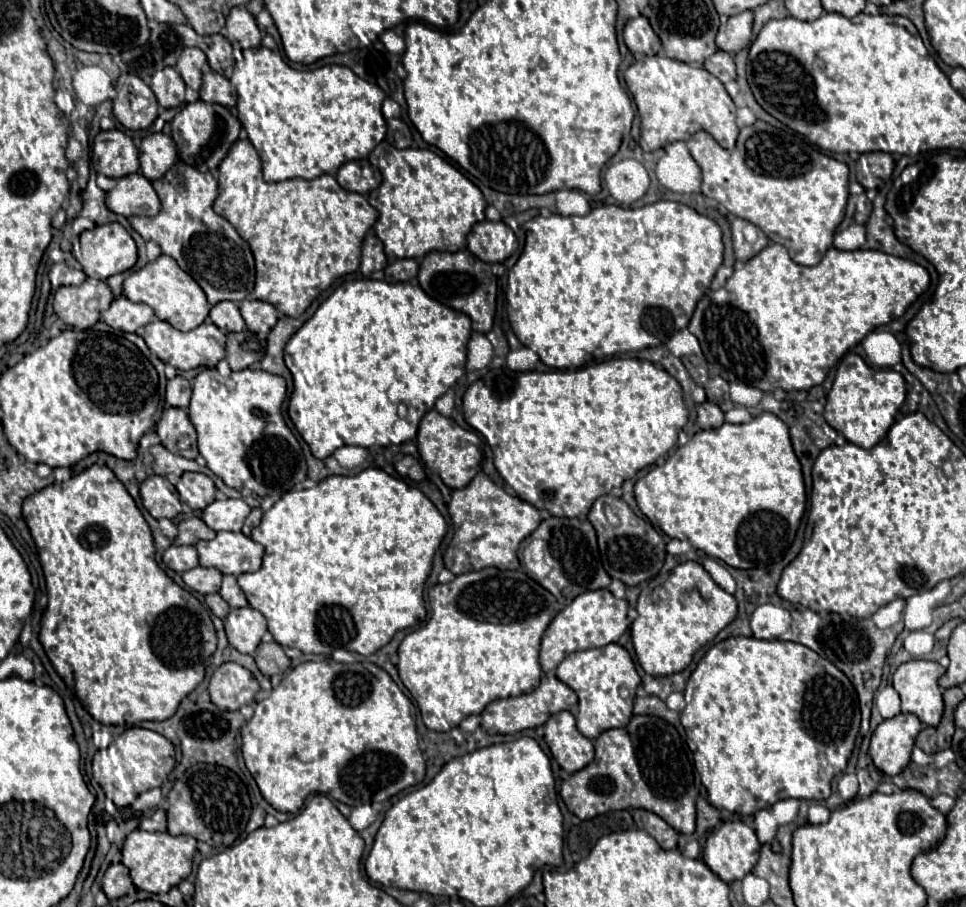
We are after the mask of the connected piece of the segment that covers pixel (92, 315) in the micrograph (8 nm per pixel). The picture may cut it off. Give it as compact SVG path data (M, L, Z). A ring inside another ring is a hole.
M85 279L77 287L61 287L55 293L55 313L57 317L77 329L89 329L99 321L101 311L105 311L113 301L113 293L105 281Z

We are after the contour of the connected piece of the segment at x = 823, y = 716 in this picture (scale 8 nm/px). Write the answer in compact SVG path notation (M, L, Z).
M729 637L725 641L715 643L705 657L699 661L697 669L691 673L683 692L686 707L681 711L681 725L687 729L687 745L695 745L693 758L696 771L701 777L701 782L707 787L709 803L717 809L735 811L741 815L753 815L761 809L771 807L773 803L795 797L795 799L827 799L831 795L831 781L835 775L839 775L851 757L851 751L855 747L855 739L859 733L861 723L861 711L859 711L859 699L855 693L853 683L847 679L843 671L839 671L829 659L817 655L805 645L791 643L791 641L763 641L755 637Z

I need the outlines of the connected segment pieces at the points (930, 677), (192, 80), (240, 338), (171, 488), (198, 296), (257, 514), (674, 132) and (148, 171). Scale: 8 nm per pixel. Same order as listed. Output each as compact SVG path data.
M907 661L897 667L893 687L901 695L901 711L917 715L935 727L943 715L943 695L937 685L945 668L935 661Z
M185 47L179 61L177 61L177 65L175 65L175 69L179 71L179 75L183 77L187 87L199 89L205 65L207 65L207 57L205 57L205 53L201 49Z
M251 331L227 333L227 363L231 371L241 371L261 361L265 355L265 339Z
M153 475L141 485L141 499L145 509L155 517L175 519L181 513L181 501L175 485L171 485L165 477Z
M161 255L159 259L147 263L139 271L133 271L123 283L123 293L127 299L131 299L135 303L147 303L161 321L167 321L169 325L173 325L179 331L191 331L191 329L199 327L211 309L209 301L205 299L205 293L193 281L193 277L187 275L175 263L175 259L167 257L167 255Z
M255 507L255 509L251 509L249 517L245 519L243 533L245 533L245 535L251 535L251 529L253 529L253 527L257 527L257 525L261 523L261 517L263 517L263 511L261 511L261 507Z
M653 55L635 61L623 73L623 79L639 109L643 151L655 151L673 141L687 141L697 131L707 131L723 149L735 147L739 135L739 127L735 125L735 103L723 83L703 66Z
M165 133L147 135L139 147L141 173L149 181L163 177L165 171L175 163L175 159L177 159L177 147L173 139Z

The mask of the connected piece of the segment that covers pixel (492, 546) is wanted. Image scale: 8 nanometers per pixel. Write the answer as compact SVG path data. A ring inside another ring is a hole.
M477 473L465 489L455 489L451 493L449 515L453 519L455 533L443 555L443 561L445 567L455 575L479 571L485 567L519 569L517 549L521 541L541 523L541 515L531 503L509 495L485 473Z

